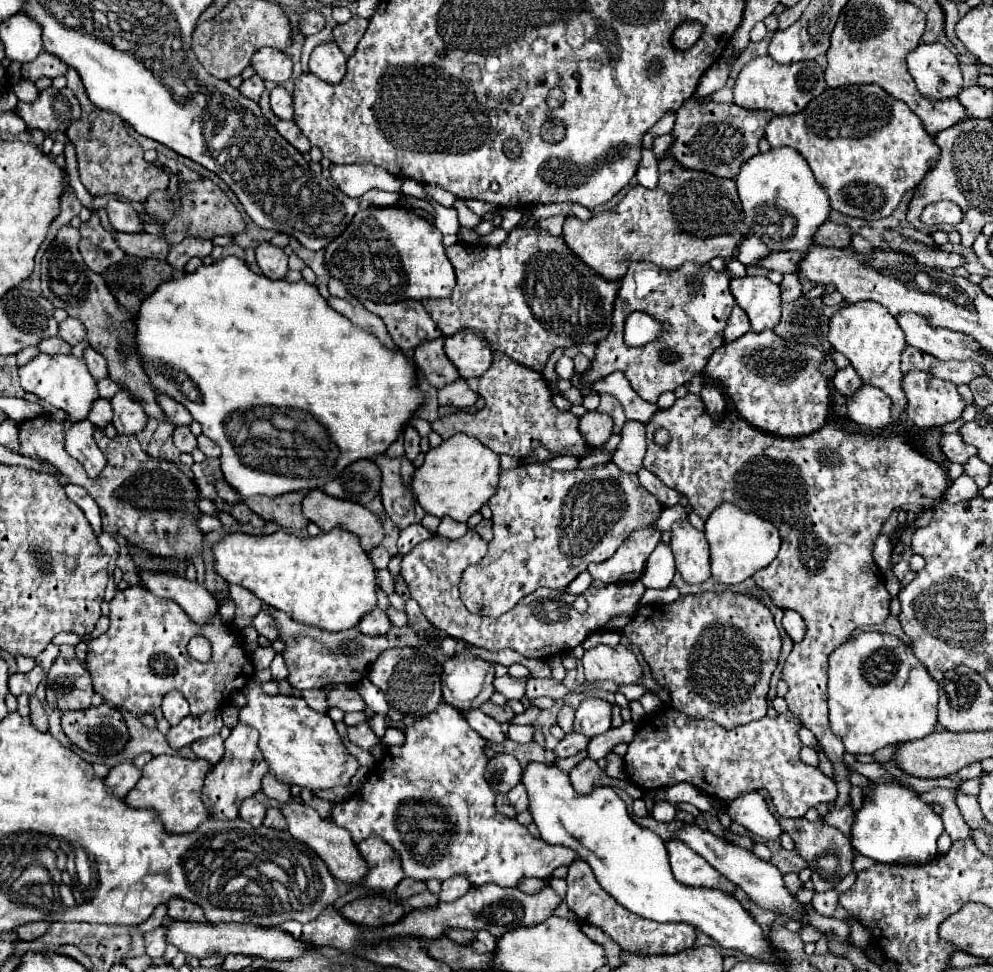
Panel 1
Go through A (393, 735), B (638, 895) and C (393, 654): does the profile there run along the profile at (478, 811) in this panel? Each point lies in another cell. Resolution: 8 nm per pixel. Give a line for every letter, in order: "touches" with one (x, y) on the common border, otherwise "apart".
A: touches (400, 743)
B: touches (560, 845)
C: touches (427, 714)

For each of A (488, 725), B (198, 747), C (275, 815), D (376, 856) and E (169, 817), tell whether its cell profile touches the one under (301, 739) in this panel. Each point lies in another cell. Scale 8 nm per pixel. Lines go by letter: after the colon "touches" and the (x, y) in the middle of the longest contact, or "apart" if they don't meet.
A: apart
B: apart
C: apart
D: apart
E: apart

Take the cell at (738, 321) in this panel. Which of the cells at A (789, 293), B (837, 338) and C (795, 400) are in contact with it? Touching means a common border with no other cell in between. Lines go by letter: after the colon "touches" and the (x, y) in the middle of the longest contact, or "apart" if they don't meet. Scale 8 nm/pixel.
A: apart
B: apart
C: touches (737, 337)

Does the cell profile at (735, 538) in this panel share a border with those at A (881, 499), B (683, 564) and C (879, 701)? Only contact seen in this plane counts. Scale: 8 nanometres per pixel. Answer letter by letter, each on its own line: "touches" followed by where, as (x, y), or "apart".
A: touches (757, 515)
B: touches (709, 553)
C: apart

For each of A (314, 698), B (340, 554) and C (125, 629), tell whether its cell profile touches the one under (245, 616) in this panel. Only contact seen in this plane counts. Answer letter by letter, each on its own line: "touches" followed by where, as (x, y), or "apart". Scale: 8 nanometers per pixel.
A: apart
B: touches (249, 591)
C: touches (236, 627)

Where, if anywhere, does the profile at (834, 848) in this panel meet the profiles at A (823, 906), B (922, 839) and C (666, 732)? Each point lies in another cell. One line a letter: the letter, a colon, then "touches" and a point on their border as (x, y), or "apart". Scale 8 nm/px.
A: touches (825, 891)
B: touches (851, 845)
C: touches (790, 818)

